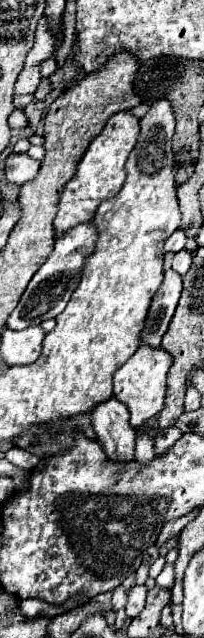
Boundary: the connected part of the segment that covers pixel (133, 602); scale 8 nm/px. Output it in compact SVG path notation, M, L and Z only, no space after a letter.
M133 586L129 590L129 600L127 600L127 606L125 606L127 618L135 618L143 610L145 596L147 596L147 586Z

